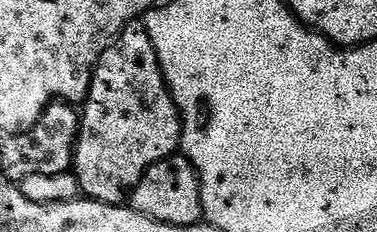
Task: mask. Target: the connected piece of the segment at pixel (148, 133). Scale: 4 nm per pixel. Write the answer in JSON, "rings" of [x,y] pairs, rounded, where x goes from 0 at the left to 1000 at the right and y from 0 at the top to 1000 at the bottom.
{"rings":[[[353,103],[305,164],[271,224],[233,414],[218,444],[212,578],[202,595],[196,746],[212,832],[225,858],[313,888],[342,866],[353,810],[401,716],[456,677],[477,647],[477,474],[446,392],[435,315],[393,129],[379,103]]]}

